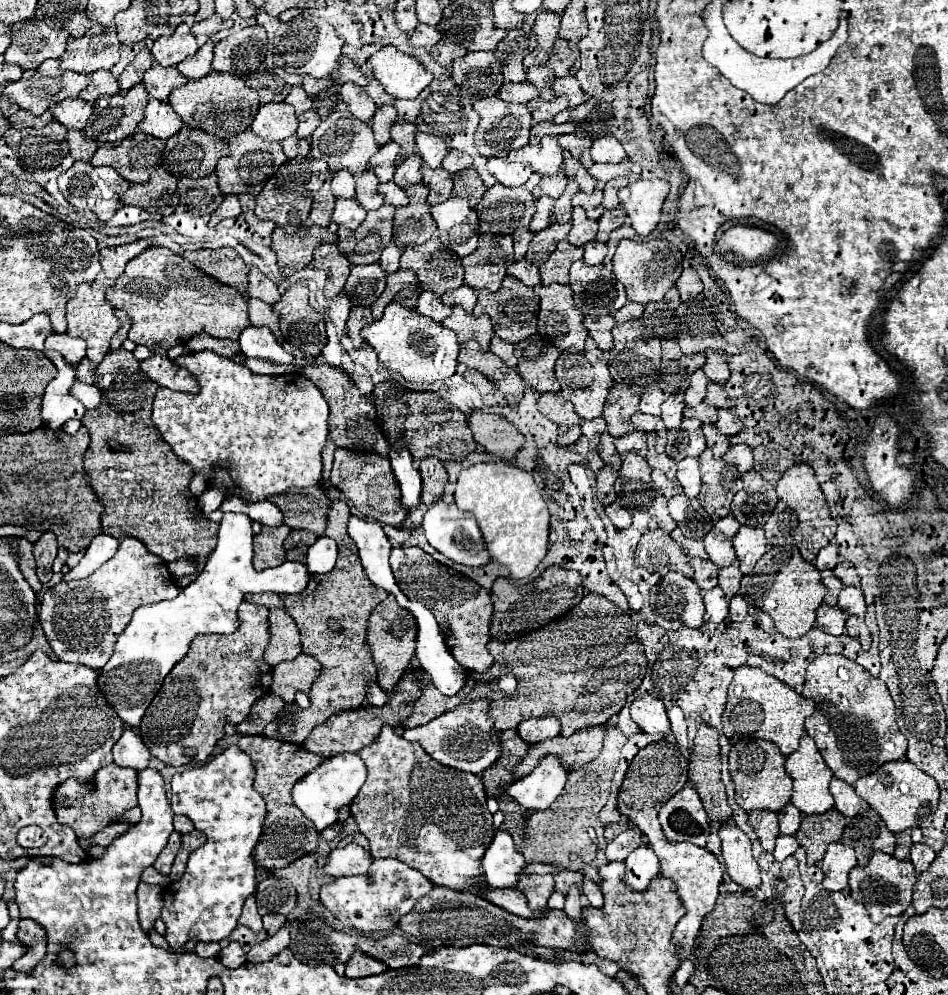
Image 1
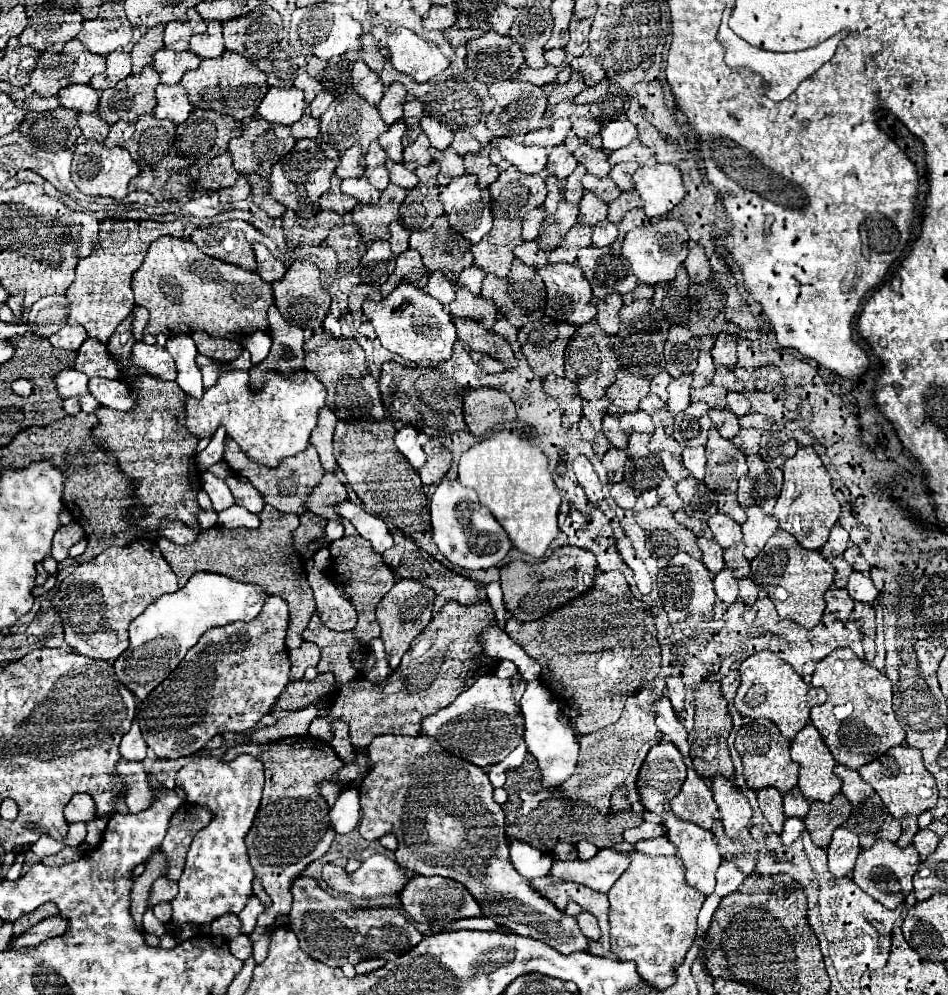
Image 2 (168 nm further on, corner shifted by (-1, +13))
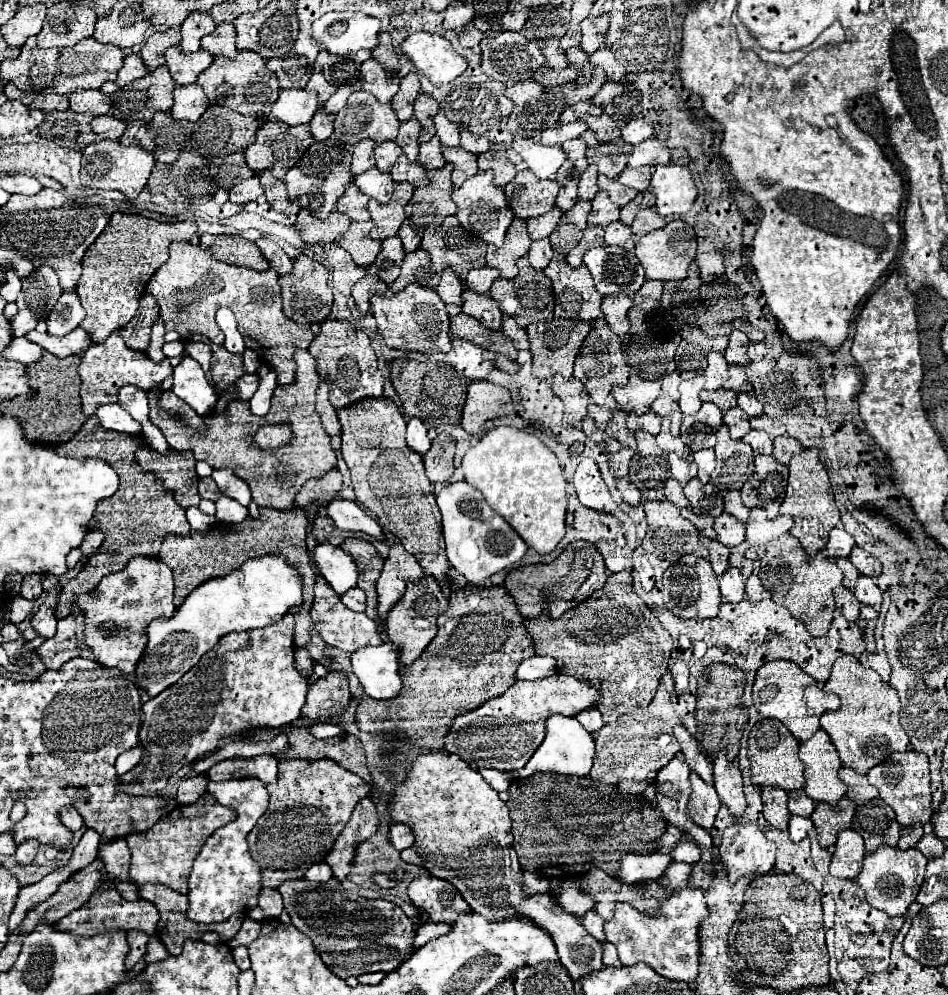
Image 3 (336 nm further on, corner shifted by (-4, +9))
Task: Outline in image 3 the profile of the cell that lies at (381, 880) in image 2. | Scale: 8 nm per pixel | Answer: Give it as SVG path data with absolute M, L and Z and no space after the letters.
M314 863L310 865L310 869L304 875L308 881L316 881L316 883L326 883L332 877L332 869L328 863Z

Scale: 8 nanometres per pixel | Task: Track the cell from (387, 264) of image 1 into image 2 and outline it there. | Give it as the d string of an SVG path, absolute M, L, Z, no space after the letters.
M393 223L389 229L391 229L391 239L389 239L391 251L395 255L407 251L409 249L409 231L403 225L399 225L399 223Z

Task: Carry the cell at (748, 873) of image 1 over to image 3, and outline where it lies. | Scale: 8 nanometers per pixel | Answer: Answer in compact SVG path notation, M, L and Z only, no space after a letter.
M718 755L714 761L714 787L718 797L728 807L732 817L742 817L746 811L746 799L742 791L742 775L736 763Z

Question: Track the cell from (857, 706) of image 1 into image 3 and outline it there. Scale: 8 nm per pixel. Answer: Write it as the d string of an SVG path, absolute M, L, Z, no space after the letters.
M842 655L836 659L824 691L840 697L840 709L826 711L820 717L820 727L830 735L842 765L852 767L858 773L868 773L890 753L908 749L910 739L898 719L900 701L896 689L884 683L876 671L864 667L854 655Z

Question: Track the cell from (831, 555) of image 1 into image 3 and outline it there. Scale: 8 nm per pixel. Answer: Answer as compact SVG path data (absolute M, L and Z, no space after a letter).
M834 527L828 535L828 545L826 545L826 555L828 557L848 557L850 551L854 547L854 539L852 535L848 535L844 531L844 527Z

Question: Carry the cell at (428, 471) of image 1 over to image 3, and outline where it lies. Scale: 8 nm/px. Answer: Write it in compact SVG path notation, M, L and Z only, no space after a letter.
M436 437L432 441L430 451L424 455L426 477L432 483L444 483L454 473L454 441L450 437Z

